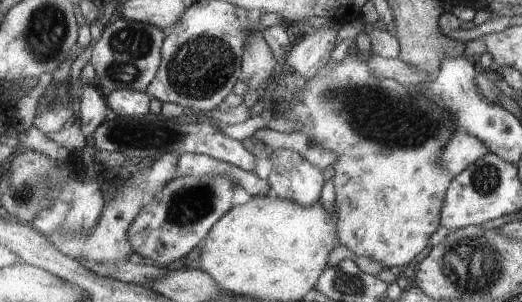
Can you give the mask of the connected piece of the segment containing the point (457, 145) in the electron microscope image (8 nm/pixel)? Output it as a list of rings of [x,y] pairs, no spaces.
[[[457,132],[448,140],[442,154],[442,166],[452,172],[452,176],[458,176],[464,172],[470,164],[484,158],[490,152],[490,148],[476,136],[470,136],[466,132]]]

